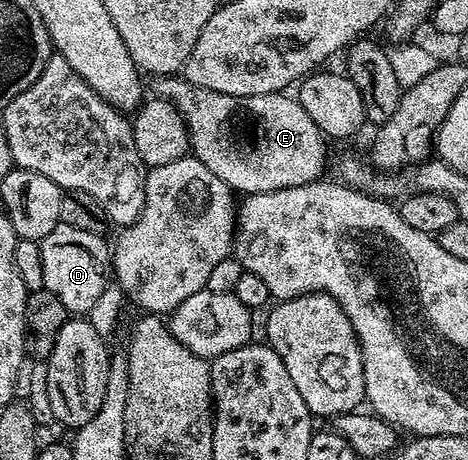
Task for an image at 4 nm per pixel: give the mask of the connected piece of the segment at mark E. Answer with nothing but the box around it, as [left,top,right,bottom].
[152,75,327,196]

